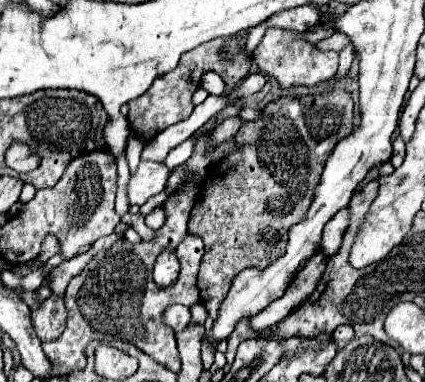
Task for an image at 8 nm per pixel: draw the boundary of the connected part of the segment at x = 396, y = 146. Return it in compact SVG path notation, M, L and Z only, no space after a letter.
M398 136L394 142L392 142L392 156L390 156L390 164L394 168L398 168L404 160L404 138Z

